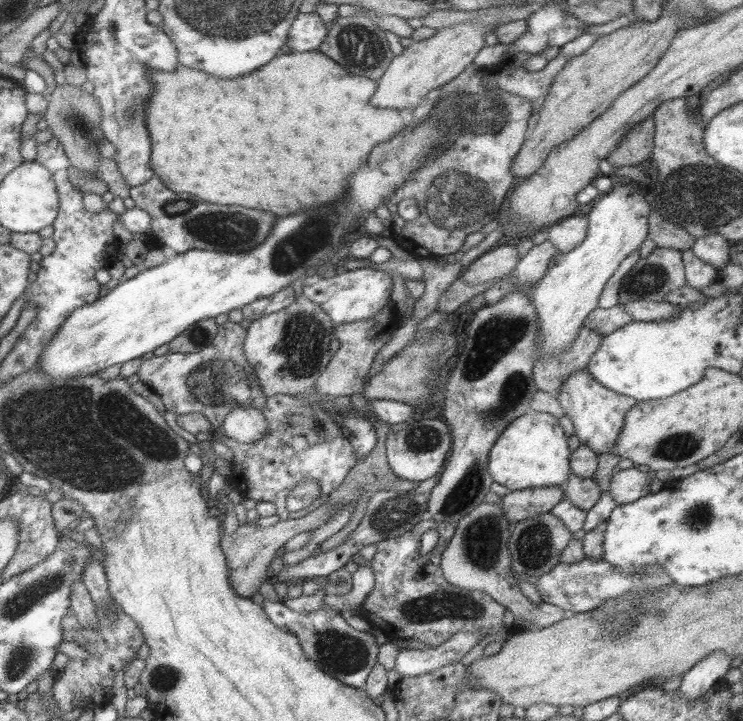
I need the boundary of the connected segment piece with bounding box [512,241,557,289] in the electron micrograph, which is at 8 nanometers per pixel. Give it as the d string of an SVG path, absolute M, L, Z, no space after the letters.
M541 242L537 246L533 245L515 265L512 272L517 278L517 284L525 282L523 288L527 288L529 284L534 284L545 274L549 266L549 258L557 253L553 244L549 242Z

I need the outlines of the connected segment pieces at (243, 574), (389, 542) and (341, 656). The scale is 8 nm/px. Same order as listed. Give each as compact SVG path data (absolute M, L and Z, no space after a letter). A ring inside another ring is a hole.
M327 502L315 508L313 512L309 512L303 518L295 518L293 520L279 520L273 526L265 528L253 525L238 526L233 533L220 536L219 546L227 559L227 572L229 572L229 584L233 588L233 592L243 599L249 599L251 595L257 592L257 587L261 585L261 581L270 577L269 562L275 556L275 550L281 548L296 534L305 531L313 531L317 527L327 523L331 517L335 517L339 510L329 510Z
M433 520L419 521L415 523L407 532L389 537L388 539L376 542L376 551L374 552L369 571L373 574L373 589L361 604L363 617L372 625L378 625L380 622L389 624L393 628L393 634L399 639L415 638L423 642L426 647L434 647L447 640L449 636L456 632L465 631L485 636L497 631L505 630L502 626L502 616L506 608L495 602L490 596L480 591L467 591L449 585L441 574L440 555L444 551L446 544L450 541L456 525L449 522L438 522ZM435 528L438 539L431 551L426 554L419 553L419 538L423 532Z
M263 599L262 607L267 618L275 626L290 632L297 638L307 658L325 671L325 674L353 688L365 686L367 675L375 664L379 645L372 629L369 631L353 629L331 607L324 606L313 612L295 612L287 608L286 604L287 602Z

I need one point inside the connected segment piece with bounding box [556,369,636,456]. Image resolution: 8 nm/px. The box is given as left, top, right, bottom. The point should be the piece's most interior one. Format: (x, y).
(597, 414)

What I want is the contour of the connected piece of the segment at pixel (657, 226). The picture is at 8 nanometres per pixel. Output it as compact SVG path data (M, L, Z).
M653 210L648 214L647 238L653 241L656 247L680 251L690 249L695 240L683 227L667 222L657 211Z

